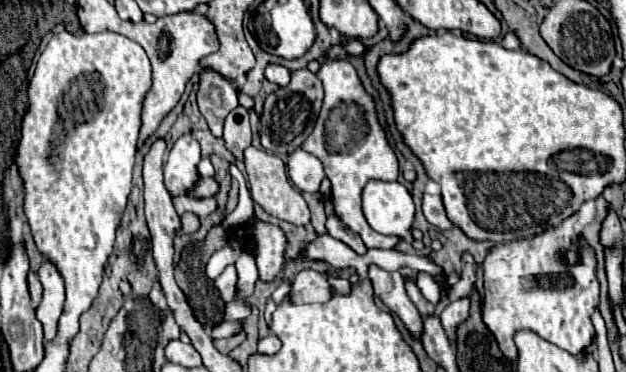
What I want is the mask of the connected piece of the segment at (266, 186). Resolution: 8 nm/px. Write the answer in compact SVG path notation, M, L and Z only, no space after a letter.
M248 147L244 151L244 163L248 169L248 177L250 177L250 185L252 185L252 199L256 203L260 203L270 215L296 223L296 225L308 225L310 223L310 211L306 201L302 199L300 191L294 191L294 187L288 183L286 177L286 165L280 157L274 155L274 159L268 159L268 153L262 153L256 147Z

